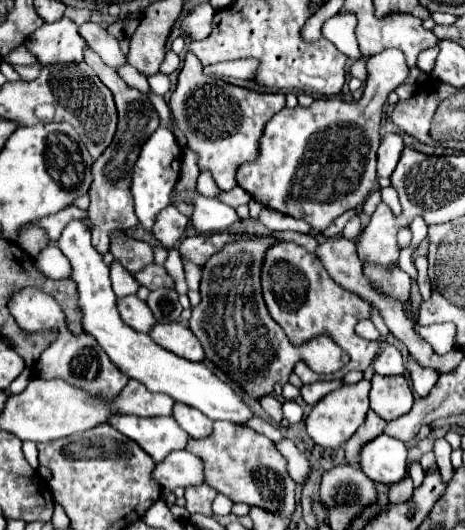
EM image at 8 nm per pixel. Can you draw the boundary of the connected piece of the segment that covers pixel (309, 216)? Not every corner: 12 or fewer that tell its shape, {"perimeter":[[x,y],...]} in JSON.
{"perimeter":[[367,60],[359,102],[285,108],[237,184],[323,232],[375,186],[409,66]]}

